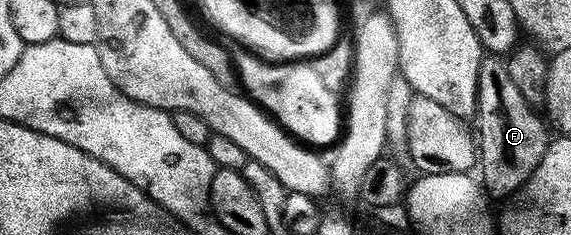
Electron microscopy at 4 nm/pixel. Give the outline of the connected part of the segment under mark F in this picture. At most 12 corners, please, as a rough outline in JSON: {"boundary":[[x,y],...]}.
{"boundary":[[506,63],[479,68],[475,145],[490,199],[516,195],[551,138]]}

